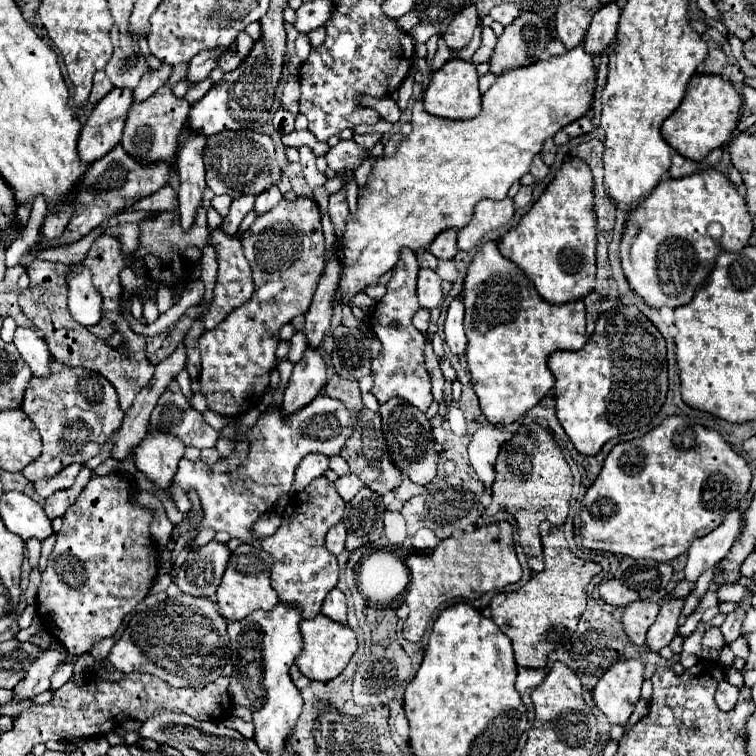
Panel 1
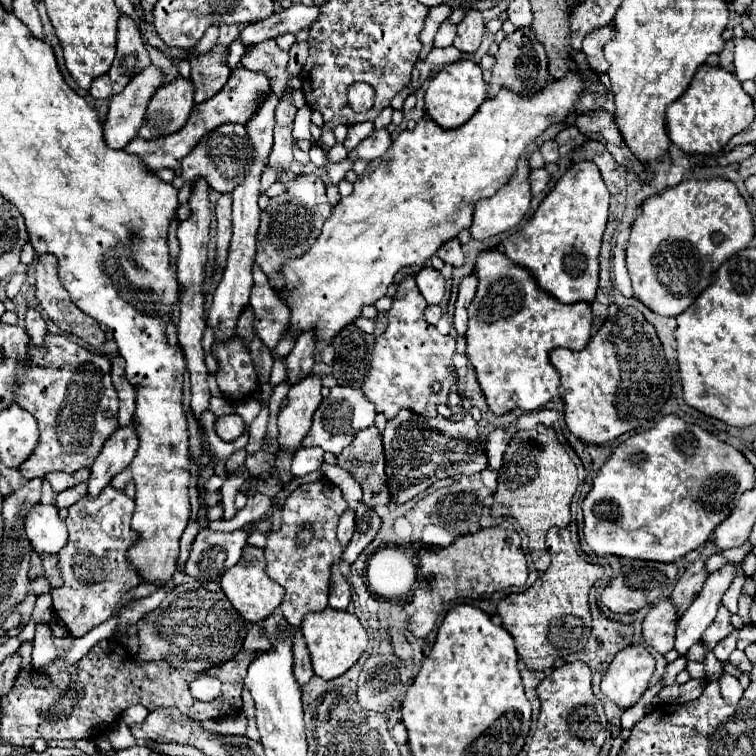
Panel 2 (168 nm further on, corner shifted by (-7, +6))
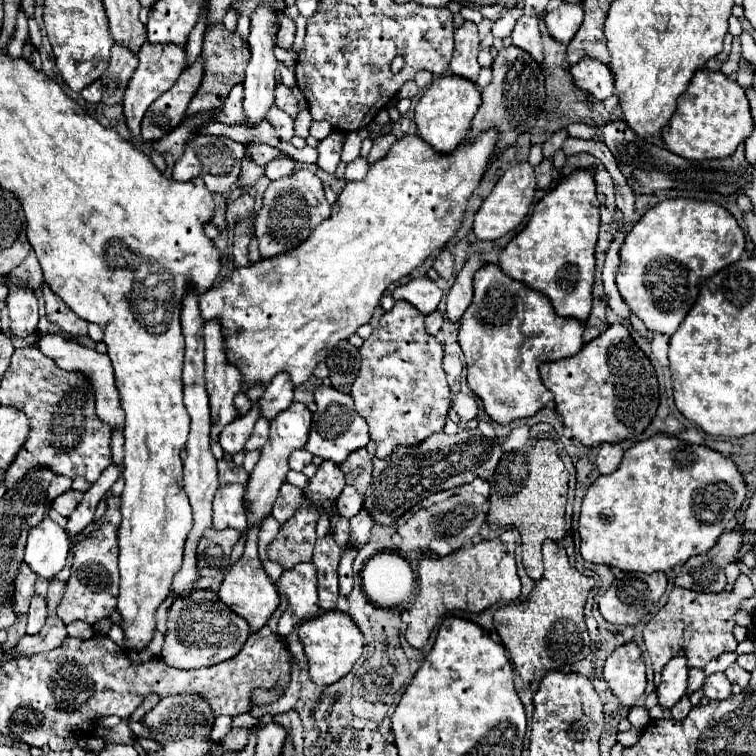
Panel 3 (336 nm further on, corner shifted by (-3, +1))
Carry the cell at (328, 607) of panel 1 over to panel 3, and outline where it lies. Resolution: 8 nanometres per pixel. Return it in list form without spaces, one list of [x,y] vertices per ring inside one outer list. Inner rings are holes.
[[[332,535],[318,539],[314,547],[312,565],[318,579],[318,599],[324,611],[336,609],[338,601],[338,563],[342,557],[342,547],[336,545]]]

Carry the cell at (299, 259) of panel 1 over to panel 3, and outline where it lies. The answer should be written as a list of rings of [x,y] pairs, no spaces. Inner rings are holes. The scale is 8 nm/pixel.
[[[300,169],[282,179],[270,181],[264,193],[262,209],[256,215],[256,227],[254,227],[254,235],[258,239],[262,257],[268,259],[292,251],[292,247],[298,247],[314,231],[314,227],[328,217],[330,217],[330,205],[324,197],[322,181],[312,171]]]

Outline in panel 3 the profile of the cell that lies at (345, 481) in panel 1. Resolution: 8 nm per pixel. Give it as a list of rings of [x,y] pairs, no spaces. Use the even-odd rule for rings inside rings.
[[[346,485],[344,491],[340,493],[336,505],[338,505],[338,511],[340,511],[342,517],[352,519],[352,517],[358,515],[360,509],[362,509],[362,497],[360,497],[360,493],[358,493],[352,485]]]

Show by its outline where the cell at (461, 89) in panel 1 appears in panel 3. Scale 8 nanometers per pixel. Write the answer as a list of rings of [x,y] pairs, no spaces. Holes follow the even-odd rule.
[[[442,75],[432,81],[426,93],[420,97],[414,109],[414,121],[418,127],[418,135],[438,153],[450,155],[464,143],[468,137],[472,119],[480,107],[480,91],[468,79],[460,79],[458,75]]]

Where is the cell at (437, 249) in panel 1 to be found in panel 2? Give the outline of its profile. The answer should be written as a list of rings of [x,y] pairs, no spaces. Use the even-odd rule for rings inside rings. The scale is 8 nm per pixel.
[[[456,238],[444,242],[438,250],[438,258],[442,258],[444,262],[448,262],[452,266],[462,266],[464,264],[464,252],[460,248],[460,242]]]

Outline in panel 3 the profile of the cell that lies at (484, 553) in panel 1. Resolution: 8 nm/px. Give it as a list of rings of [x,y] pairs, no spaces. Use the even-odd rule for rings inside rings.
[[[506,531],[498,539],[480,541],[470,549],[458,549],[446,557],[422,559],[418,563],[418,591],[410,607],[410,625],[406,629],[406,641],[422,649],[432,629],[450,611],[482,613],[498,601],[516,601],[520,597],[520,577],[514,561],[514,533]]]

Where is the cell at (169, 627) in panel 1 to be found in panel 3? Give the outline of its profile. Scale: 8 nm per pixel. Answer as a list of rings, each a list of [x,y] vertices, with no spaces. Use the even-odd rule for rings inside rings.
[[[200,589],[200,591],[194,591],[188,599],[180,599],[180,603],[174,603],[168,609],[168,635],[164,637],[162,661],[168,663],[170,667],[178,667],[178,669],[210,667],[210,665],[232,659],[244,647],[248,635],[250,635],[250,627],[240,615],[236,615],[232,609],[228,609],[212,589]]]

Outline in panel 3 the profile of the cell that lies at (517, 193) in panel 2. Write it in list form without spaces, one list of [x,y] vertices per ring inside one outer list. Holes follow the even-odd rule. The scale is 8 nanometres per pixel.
[[[530,163],[512,165],[500,177],[500,181],[492,189],[492,193],[484,199],[478,213],[474,215],[474,233],[476,233],[476,237],[482,239],[482,241],[494,241],[494,239],[504,237],[512,229],[516,229],[524,221],[524,217],[528,215],[530,205],[534,201],[534,193],[536,193],[536,177],[534,177],[532,165]]]

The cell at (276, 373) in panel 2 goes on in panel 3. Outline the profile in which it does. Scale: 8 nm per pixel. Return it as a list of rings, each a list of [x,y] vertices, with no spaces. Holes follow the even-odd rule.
[[[254,405],[246,417],[236,417],[232,423],[224,427],[224,431],[220,433],[220,445],[224,453],[236,455],[244,449],[244,443],[248,441],[256,419],[258,419],[258,405]]]

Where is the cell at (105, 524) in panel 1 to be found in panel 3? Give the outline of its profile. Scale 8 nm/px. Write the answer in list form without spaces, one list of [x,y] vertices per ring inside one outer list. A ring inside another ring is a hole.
[[[108,497],[108,509],[102,519],[108,519],[108,523],[102,523],[92,535],[88,535],[82,543],[76,543],[76,555],[72,565],[72,575],[66,585],[66,593],[62,597],[62,603],[58,605],[58,617],[64,623],[72,621],[84,621],[88,625],[94,625],[96,621],[108,617],[116,609],[118,599],[118,527],[120,527],[120,499]]]

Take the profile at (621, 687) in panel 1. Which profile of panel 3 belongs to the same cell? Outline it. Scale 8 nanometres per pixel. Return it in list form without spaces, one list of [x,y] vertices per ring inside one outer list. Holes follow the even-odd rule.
[[[636,641],[618,647],[604,663],[604,679],[622,705],[638,703],[646,689],[646,667]]]

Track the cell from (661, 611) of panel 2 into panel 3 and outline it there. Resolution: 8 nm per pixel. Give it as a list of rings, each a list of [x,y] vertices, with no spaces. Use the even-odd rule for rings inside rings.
[[[740,575],[736,580],[732,593],[722,591],[718,595],[712,593],[696,593],[682,587],[674,587],[668,595],[668,603],[656,613],[654,619],[644,629],[644,643],[650,653],[654,671],[660,673],[668,661],[676,655],[686,655],[688,667],[702,669],[720,653],[736,651],[736,639],[732,629],[736,625],[734,615],[740,609],[742,601],[754,595],[754,585],[746,575]]]

